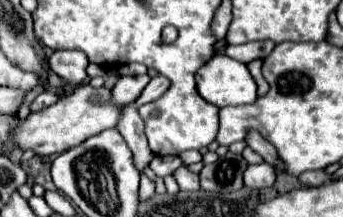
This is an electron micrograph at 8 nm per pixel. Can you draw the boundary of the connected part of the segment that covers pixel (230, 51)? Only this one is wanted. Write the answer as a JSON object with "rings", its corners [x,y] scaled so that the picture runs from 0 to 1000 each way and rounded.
{"rings":[[[723,194],[711,212],[659,212],[659,249],[682,276],[700,276],[711,295],[723,295],[729,276],[746,276],[746,267],[776,267],[787,249],[787,230],[799,221],[793,194]]]}

